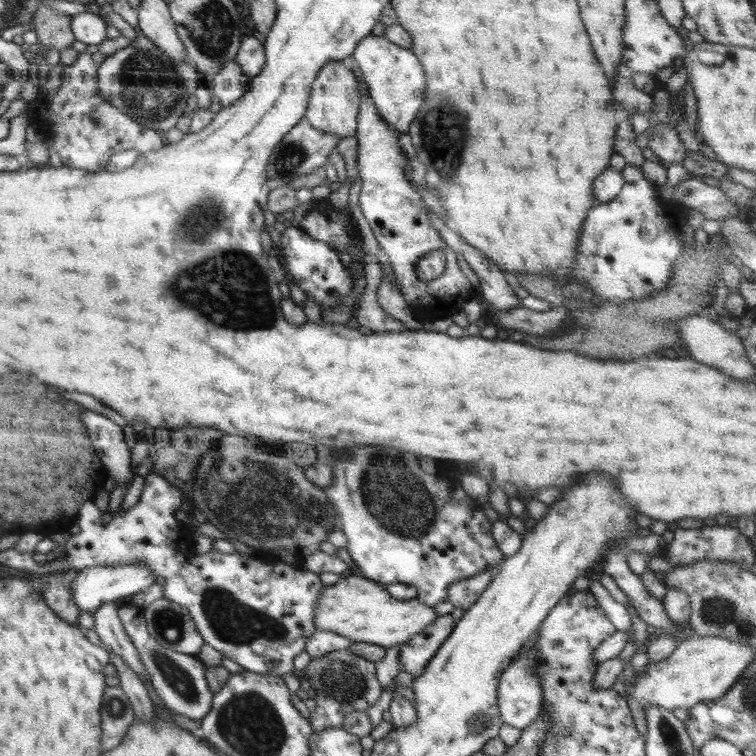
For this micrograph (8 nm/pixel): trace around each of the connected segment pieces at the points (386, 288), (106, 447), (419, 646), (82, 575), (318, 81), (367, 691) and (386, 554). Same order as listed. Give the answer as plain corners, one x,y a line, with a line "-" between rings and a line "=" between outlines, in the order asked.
384,278
380,281
376,291
376,298
380,308
392,318
398,320
406,329
417,331
423,329
423,322
407,307
407,302
400,288
=
82,408
79,419
86,427
92,449
105,464
107,474
116,478
116,486
131,486
136,471
131,462
131,452
124,442
123,428
99,412
=
451,614
438,616
430,626
402,644
399,662
411,674
412,680
423,673
442,643
450,636
454,625
=
130,563
117,564
116,566
93,566
78,571
78,574
72,579
72,584
70,584
70,589
74,593
73,601
79,610
93,614
106,601
112,602
133,596
156,584
154,579
157,576
151,570
150,567
146,567
142,563
=
334,60
328,62
311,83
311,95
305,118
313,128
327,133
336,133
341,139
354,136
357,134
360,101
361,92
353,72
348,70
342,61
=
348,649
328,652
328,654
324,654
322,658
314,658
302,672
308,679
308,682
310,682
310,691
316,693
314,699
317,706
315,710
312,709
309,718
309,723
311,724
311,729
314,734
318,734
329,728
341,727
344,718
351,712
366,710
375,704
383,690
376,678
375,664
364,658
358,658
358,656
352,655
352,652
=
360,446
352,450
352,456
350,452
342,454
332,470
333,481
324,490
337,510
340,528
348,539
346,550
352,558
354,574
385,586
394,583
414,586
418,602
435,607
447,599
450,586
490,569
506,558
496,546
486,513
476,508
477,518
470,520
472,506
470,510
462,510
460,506
460,512
450,512
446,487
438,486
438,480
420,468
416,456
404,456
404,452
386,446

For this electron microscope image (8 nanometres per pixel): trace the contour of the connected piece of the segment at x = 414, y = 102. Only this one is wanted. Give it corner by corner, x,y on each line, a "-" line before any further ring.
372,33
358,43
351,56
362,72
369,97
373,100
380,117
396,130
407,133
422,107
426,91
424,70
418,58
410,49
401,48
385,36
378,37

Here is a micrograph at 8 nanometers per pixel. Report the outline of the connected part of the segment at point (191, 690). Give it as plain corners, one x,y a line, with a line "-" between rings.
135,605
119,607
117,613
126,634
138,651
140,662
144,664
149,682
154,687
156,694
162,699
162,702
172,712
194,720
203,719
210,712
213,701
213,693
208,687
206,677
204,677
206,666
198,661
194,655
170,650
156,642
148,632
143,611
142,606

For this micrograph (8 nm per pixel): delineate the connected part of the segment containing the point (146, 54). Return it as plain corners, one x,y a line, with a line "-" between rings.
139,34
136,41
107,56
97,71
102,98
137,124
163,135
188,113
187,101
204,83
204,77
188,60
174,63
149,38

